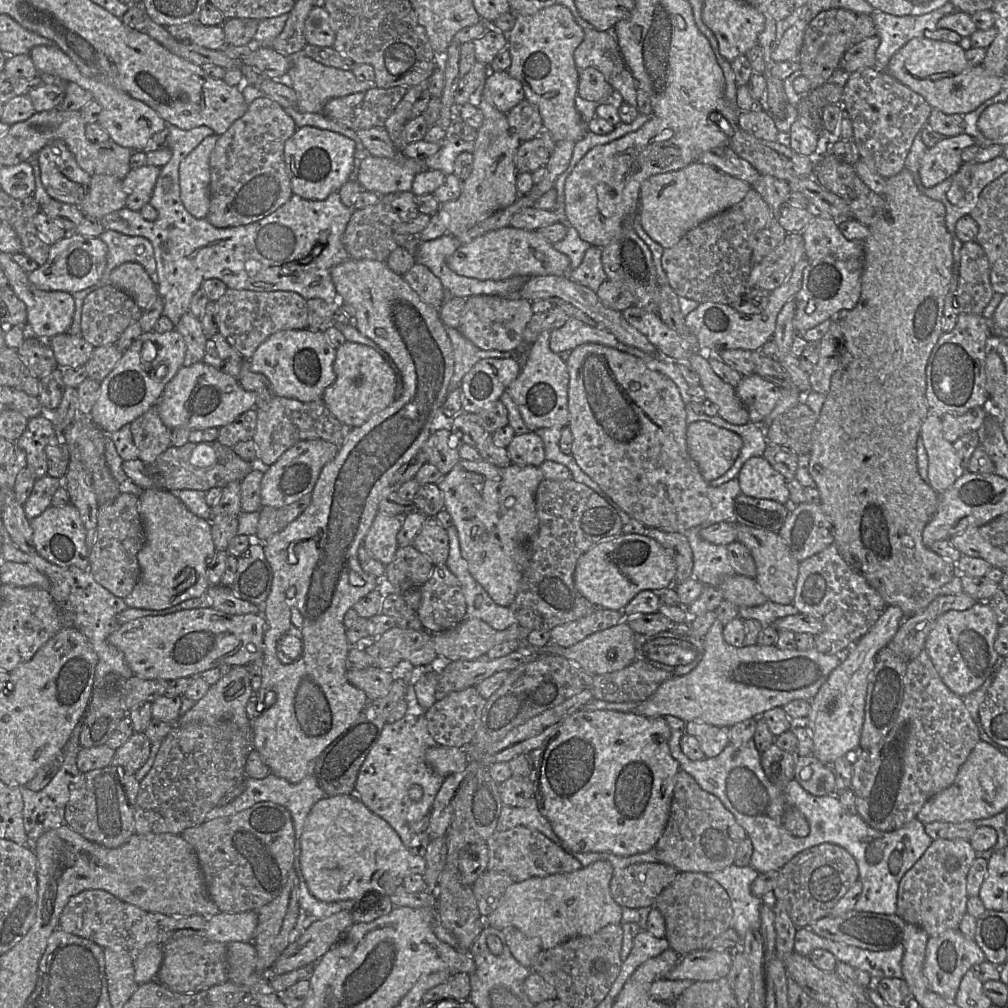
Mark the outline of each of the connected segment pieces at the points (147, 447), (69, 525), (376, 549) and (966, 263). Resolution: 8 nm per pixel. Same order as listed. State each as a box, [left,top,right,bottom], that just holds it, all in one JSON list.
[[130,406,171,464],[29,502,89,570],[363,512,402,565],[955,241,993,315]]

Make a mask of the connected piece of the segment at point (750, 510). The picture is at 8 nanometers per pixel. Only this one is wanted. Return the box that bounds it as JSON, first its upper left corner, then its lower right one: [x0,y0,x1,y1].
[734,493,791,532]

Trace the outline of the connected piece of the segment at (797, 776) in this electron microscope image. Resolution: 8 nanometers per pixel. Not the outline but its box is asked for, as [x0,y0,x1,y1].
[794,755,836,796]

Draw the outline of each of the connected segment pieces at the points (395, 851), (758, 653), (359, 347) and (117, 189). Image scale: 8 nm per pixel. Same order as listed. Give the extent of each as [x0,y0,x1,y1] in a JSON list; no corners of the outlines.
[[300,795,426,902],[632,619,843,727],[322,341,396,428],[78,174,126,219]]

